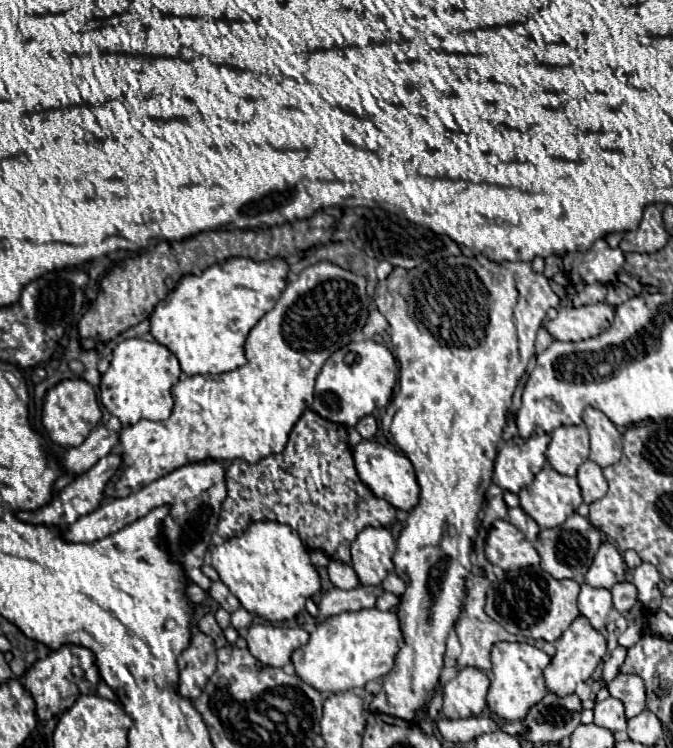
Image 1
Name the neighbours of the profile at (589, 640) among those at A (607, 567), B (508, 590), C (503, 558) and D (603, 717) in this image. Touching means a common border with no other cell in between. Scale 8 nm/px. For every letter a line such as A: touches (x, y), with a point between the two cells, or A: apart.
A: apart
B: touches (566, 629)
C: apart
D: apart

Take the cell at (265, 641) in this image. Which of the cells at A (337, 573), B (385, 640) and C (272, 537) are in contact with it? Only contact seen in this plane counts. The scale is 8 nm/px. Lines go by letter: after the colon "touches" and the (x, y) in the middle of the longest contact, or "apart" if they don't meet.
A: apart
B: touches (298, 647)
C: touches (265, 622)

